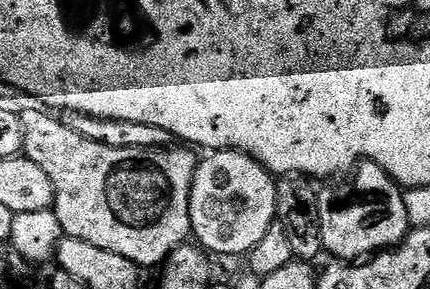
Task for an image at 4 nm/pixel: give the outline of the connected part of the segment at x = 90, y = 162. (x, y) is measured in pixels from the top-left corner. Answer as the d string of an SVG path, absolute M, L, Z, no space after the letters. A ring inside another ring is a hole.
M38 105L30 106L34 107L21 112L24 125L22 150L26 158L36 161L36 165L40 165L40 169L44 169L52 181L52 210L60 221L65 238L96 245L96 249L108 249L108 253L120 253L120 257L128 257L128 261L140 269L157 268L165 264L174 250L191 238L192 181L200 162L199 156L193 155L193 150L182 145L161 149L112 149L112 145L100 145L100 141L88 141L88 137L80 137L80 133L68 129L68 125L64 125L57 114Z

